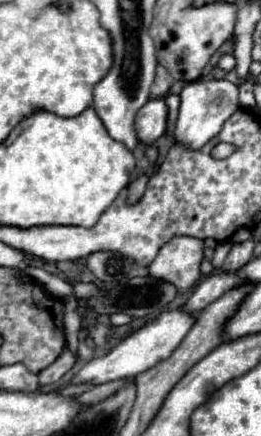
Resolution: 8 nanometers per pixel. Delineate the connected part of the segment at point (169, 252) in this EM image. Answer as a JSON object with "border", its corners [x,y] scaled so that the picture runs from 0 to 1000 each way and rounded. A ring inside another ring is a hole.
{"border":[[[667,541],[636,555],[590,601],[567,610],[575,633],[659,647],[682,670],[720,670],[766,642],[782,555],[736,541]]]}

